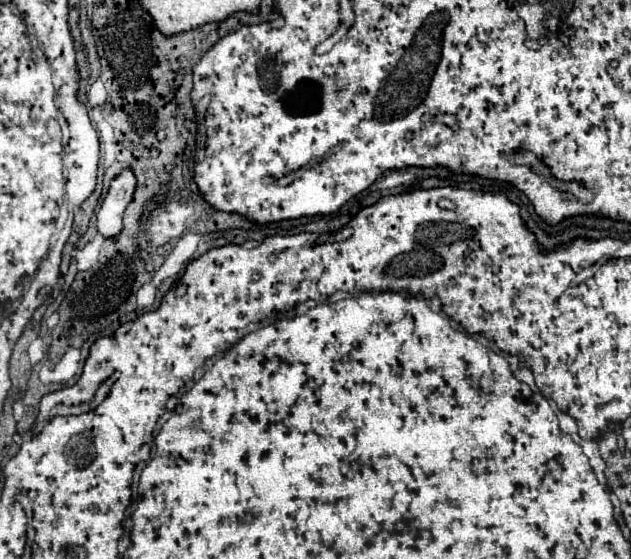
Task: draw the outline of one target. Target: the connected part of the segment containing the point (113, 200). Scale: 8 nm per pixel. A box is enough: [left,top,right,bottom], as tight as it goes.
[97,170,135,236]

